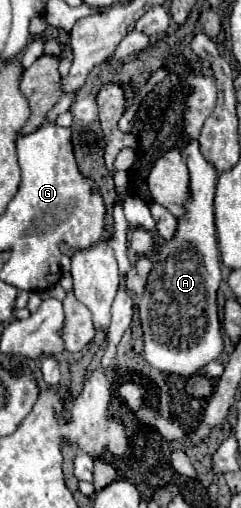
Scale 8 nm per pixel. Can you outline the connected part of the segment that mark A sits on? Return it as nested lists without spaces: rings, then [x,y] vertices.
[[[196,141],[186,145],[184,159],[190,169],[190,201],[186,203],[186,215],[178,219],[174,239],[158,249],[156,265],[148,277],[138,309],[144,327],[144,359],[160,371],[188,377],[214,361],[224,345],[216,309],[220,261],[214,227],[214,189],[218,173],[202,157]]]

